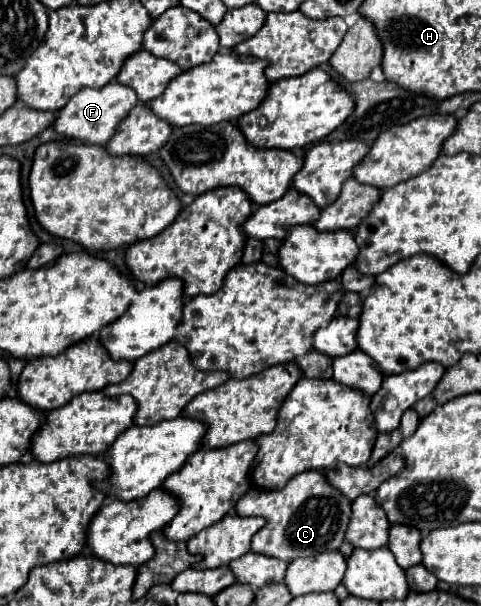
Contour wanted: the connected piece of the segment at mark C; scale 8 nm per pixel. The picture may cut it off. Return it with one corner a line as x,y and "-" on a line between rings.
323,472
297,474
287,482
283,490
251,488
235,504
235,514
241,518
247,516
265,518
265,526
251,540
251,552
279,558
285,562
337,550
343,544
349,512
351,502
341,492
327,484

